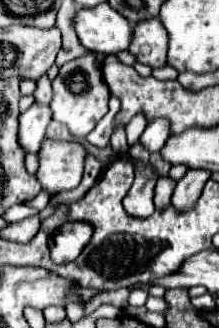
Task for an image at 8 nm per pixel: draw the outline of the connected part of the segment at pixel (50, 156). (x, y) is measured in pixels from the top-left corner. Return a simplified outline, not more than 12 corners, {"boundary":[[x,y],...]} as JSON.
{"boundary":[[45,138],[37,180],[45,190],[79,186],[87,150]]}

